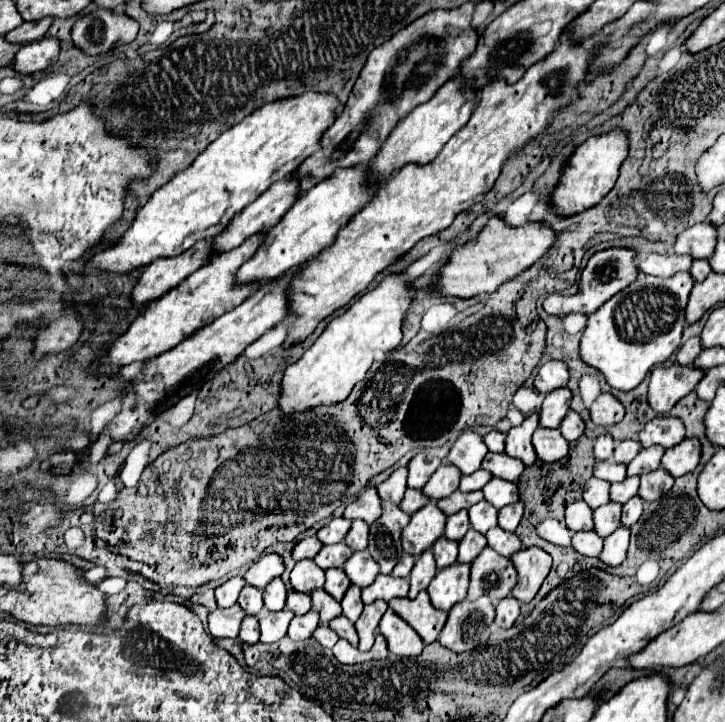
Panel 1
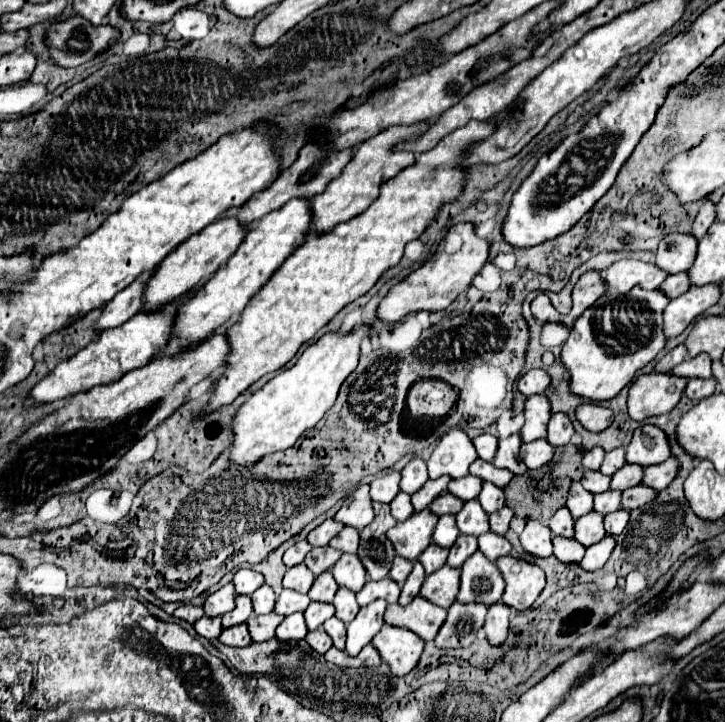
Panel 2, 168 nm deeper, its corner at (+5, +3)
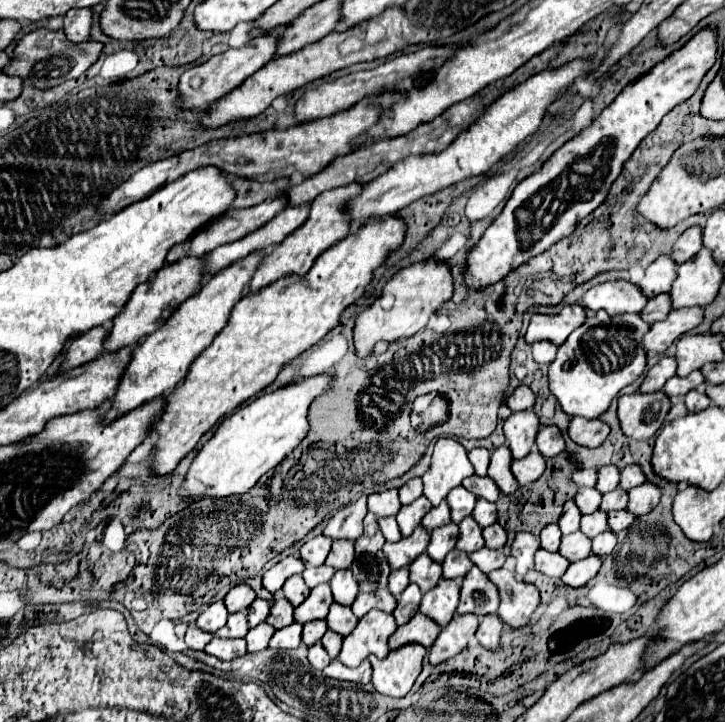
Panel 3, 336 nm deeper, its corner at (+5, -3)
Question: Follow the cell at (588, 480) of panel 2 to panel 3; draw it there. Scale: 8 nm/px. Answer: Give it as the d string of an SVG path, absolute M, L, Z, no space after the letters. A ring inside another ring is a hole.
M580 487L576 497L574 497L574 503L582 515L588 515L588 513L594 513L598 509L600 499L602 499L602 495L596 489L582 489Z

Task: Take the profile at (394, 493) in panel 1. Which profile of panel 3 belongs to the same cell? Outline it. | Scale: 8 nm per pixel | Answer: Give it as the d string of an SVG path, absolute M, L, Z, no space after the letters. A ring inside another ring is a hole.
M390 489L384 493L374 493L368 497L368 511L378 515L378 517L390 517L400 511L400 501L398 501L398 491Z

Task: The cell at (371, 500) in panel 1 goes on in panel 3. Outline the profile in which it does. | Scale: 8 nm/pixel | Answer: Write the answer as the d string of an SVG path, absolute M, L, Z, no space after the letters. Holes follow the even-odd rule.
M362 495L358 501L342 507L336 511L328 525L324 527L324 535L330 539L358 539L362 535L362 521L366 517L366 495Z

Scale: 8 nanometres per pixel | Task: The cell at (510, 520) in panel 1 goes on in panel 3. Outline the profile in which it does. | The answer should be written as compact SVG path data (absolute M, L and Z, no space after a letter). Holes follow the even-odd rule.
M498 523L482 529L482 537L484 537L484 545L488 549L502 549L506 543L506 531Z

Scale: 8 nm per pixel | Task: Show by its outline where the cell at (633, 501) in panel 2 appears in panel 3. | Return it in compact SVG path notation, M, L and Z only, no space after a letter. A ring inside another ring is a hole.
M622 509L622 511L614 511L614 513L608 515L608 529L610 529L612 533L620 533L620 531L624 531L634 519L636 519L636 517L630 517L624 509Z

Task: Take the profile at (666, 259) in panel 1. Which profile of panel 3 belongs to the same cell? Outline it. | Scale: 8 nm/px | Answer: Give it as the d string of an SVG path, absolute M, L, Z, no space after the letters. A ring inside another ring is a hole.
M608 281L596 285L580 299L580 305L586 311L596 313L604 309L610 317L622 313L640 313L646 303L648 299L642 299L642 293L638 293L638 285L632 285L630 281Z

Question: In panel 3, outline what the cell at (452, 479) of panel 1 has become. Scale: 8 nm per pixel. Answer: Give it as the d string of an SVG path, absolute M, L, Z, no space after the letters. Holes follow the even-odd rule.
M418 497L414 503L410 505L404 505L398 515L396 515L396 521L398 521L398 527L400 527L400 533L402 537L408 537L422 521L422 517L432 509L430 501L426 501L426 497Z

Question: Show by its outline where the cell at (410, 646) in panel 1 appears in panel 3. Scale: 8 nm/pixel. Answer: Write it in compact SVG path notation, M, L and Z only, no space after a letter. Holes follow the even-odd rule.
M406 645L406 649L390 651L382 661L378 661L378 657L368 657L372 663L374 689L380 695L404 697L422 671L424 653L426 649L422 649L422 645Z

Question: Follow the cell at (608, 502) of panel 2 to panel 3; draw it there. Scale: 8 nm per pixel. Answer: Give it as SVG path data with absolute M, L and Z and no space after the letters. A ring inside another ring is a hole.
M594 511L592 515L584 515L582 521L580 521L580 531L586 537L590 537L590 539L594 539L600 533L604 533L606 529L608 529L608 525L606 525L606 513L602 513L602 511Z

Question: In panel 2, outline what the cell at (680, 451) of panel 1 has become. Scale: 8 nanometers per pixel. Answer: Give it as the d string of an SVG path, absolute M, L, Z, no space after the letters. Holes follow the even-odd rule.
M670 457L670 459L666 459L664 463L646 467L646 469L644 469L644 479L642 479L642 483L654 487L656 491L662 491L664 487L670 485L670 481L676 477L676 473L678 473L678 459L676 459L676 457Z

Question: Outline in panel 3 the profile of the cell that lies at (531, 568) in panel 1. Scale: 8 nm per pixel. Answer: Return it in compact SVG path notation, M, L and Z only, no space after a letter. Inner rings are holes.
M496 569L494 573L488 573L488 577L500 593L498 617L502 619L502 623L512 629L524 627L540 605L540 591L530 583L518 581L508 569Z

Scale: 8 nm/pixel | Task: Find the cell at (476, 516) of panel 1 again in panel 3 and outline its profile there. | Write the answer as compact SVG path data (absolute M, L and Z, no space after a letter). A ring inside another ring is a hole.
M466 517L460 523L460 535L458 535L458 541L456 541L456 549L472 553L472 551L478 551L482 547L484 547L484 541L482 541L480 525L472 517Z

